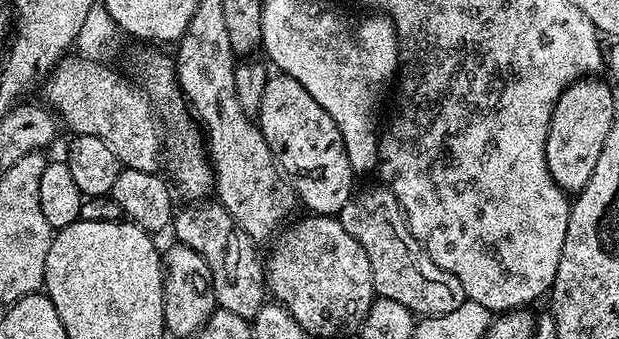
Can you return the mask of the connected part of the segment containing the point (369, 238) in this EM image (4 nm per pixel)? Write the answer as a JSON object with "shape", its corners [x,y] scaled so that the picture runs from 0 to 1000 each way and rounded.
{"shape":[[[625,549],[614,555],[588,555],[570,563],[569,581],[553,608],[546,640],[559,690],[567,690],[591,737],[591,761],[598,761],[598,796],[604,796],[604,844],[609,873],[622,873],[637,891],[649,891],[674,935],[712,932],[727,926],[727,914],[740,914],[753,882],[746,855],[746,832],[733,820],[721,796],[714,796],[688,749],[688,737],[662,690],[662,667],[653,640],[643,584]]]}

